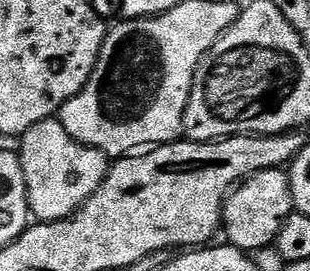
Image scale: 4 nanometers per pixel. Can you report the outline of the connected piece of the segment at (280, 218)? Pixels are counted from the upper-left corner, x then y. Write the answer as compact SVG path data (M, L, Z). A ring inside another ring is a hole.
M285 169L261 170L241 183L222 207L222 226L229 245L238 250L253 252L275 245L284 220L294 210L290 191L290 175Z

